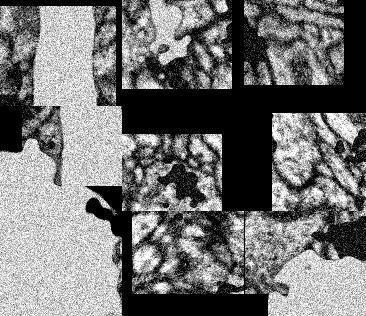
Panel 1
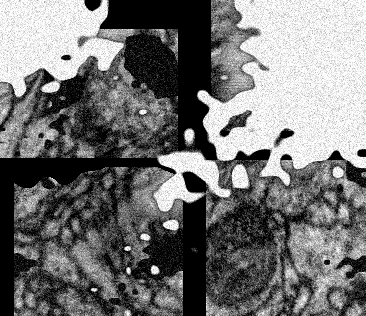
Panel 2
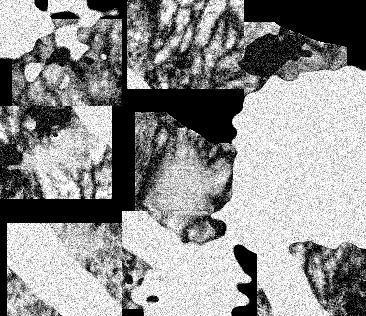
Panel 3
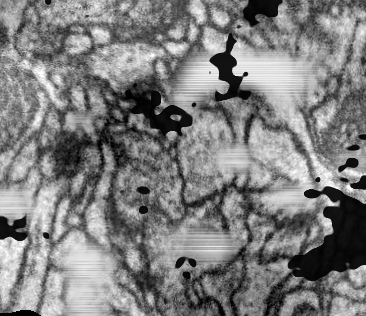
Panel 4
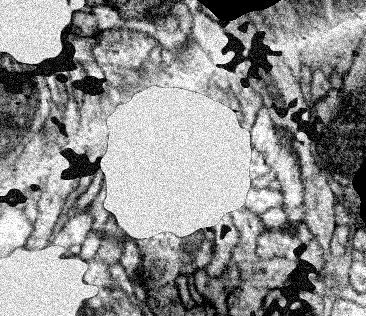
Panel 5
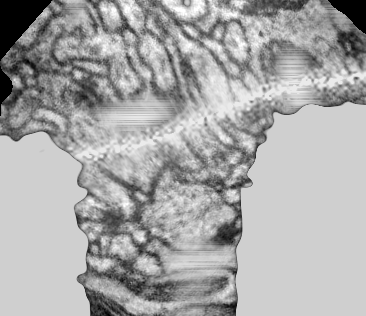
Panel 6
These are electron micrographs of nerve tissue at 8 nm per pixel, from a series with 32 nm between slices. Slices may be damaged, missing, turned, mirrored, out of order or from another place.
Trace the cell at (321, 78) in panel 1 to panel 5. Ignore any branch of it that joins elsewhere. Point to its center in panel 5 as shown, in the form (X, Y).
(273, 141)

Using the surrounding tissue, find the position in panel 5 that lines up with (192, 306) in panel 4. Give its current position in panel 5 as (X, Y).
(184, 306)

